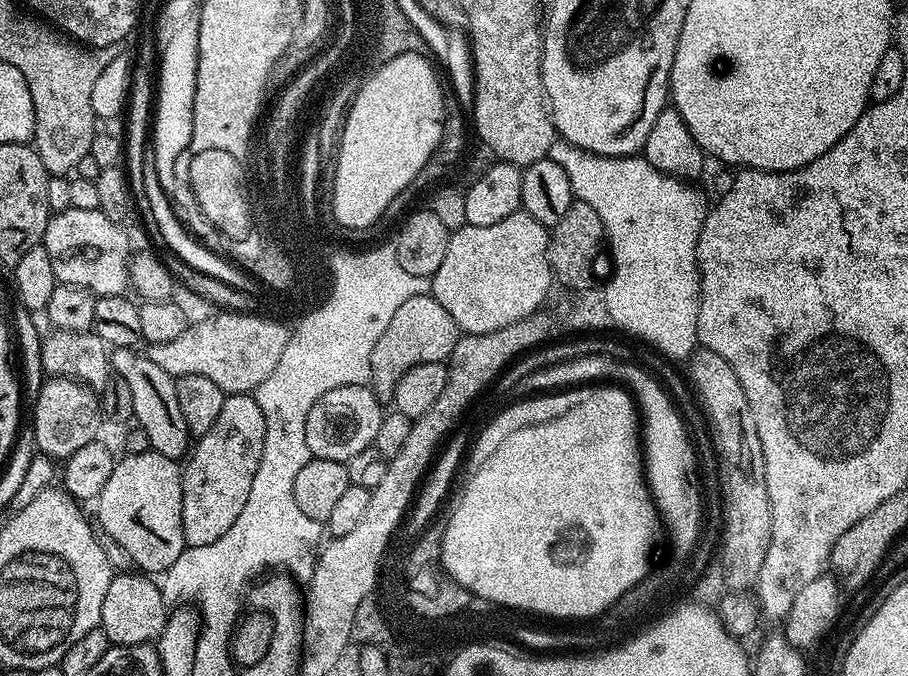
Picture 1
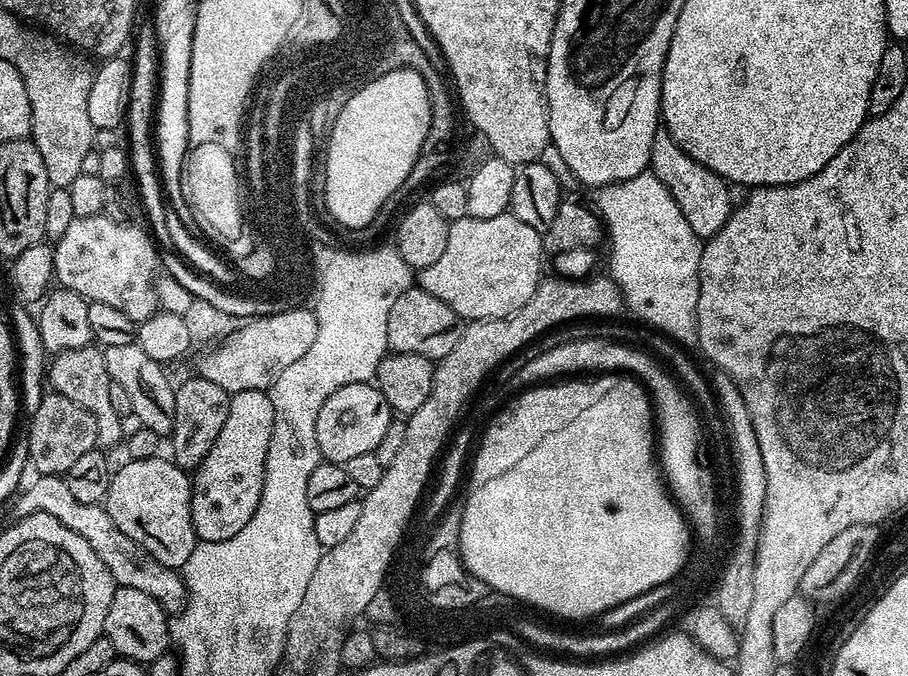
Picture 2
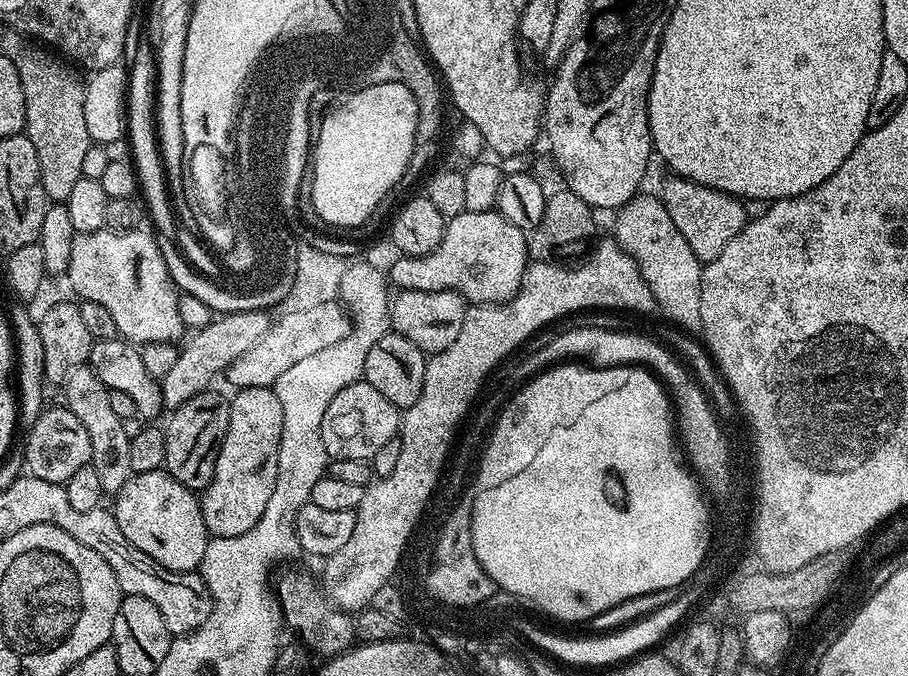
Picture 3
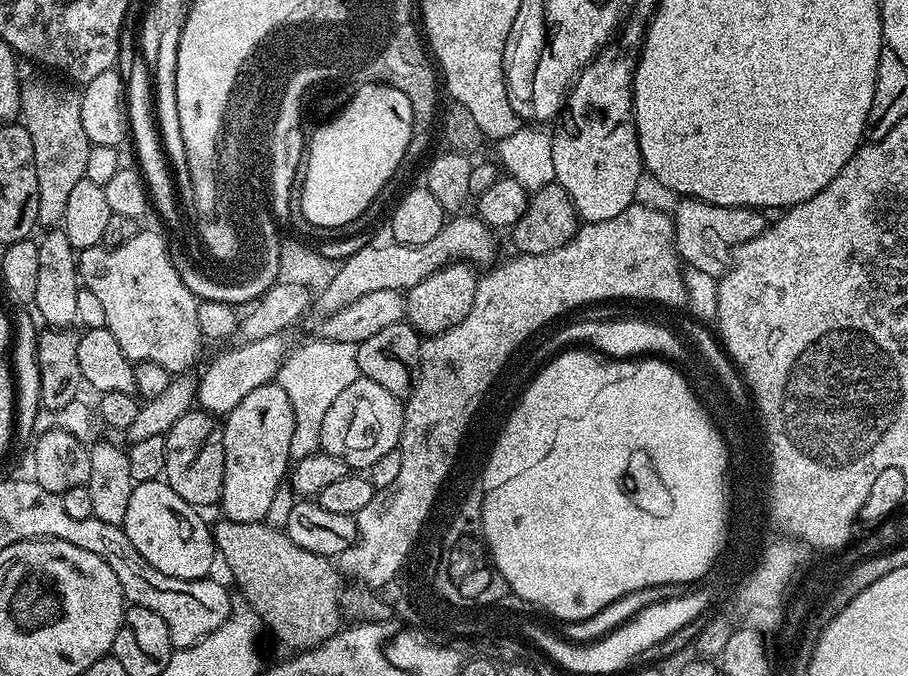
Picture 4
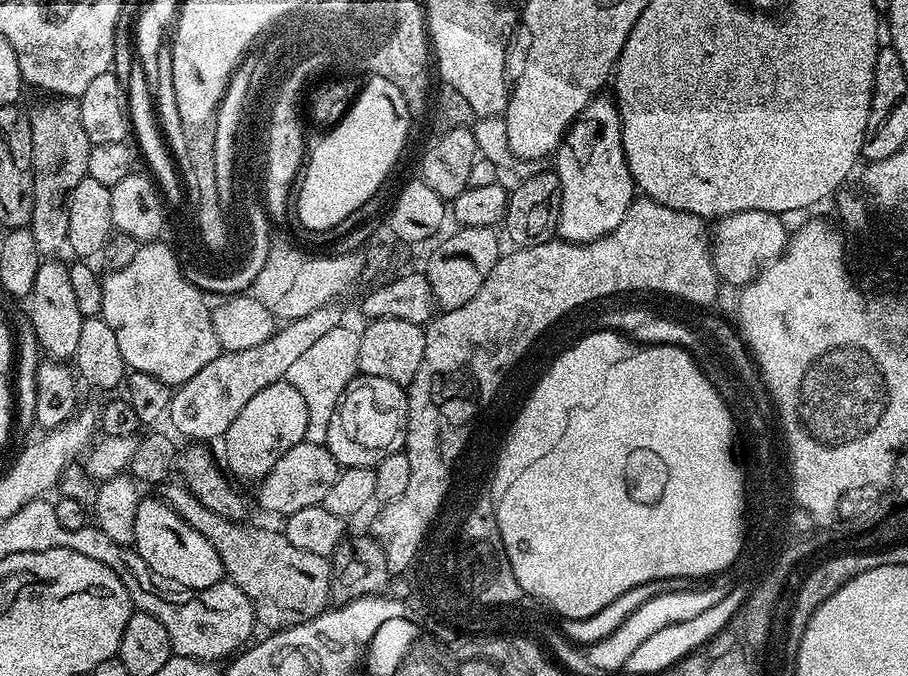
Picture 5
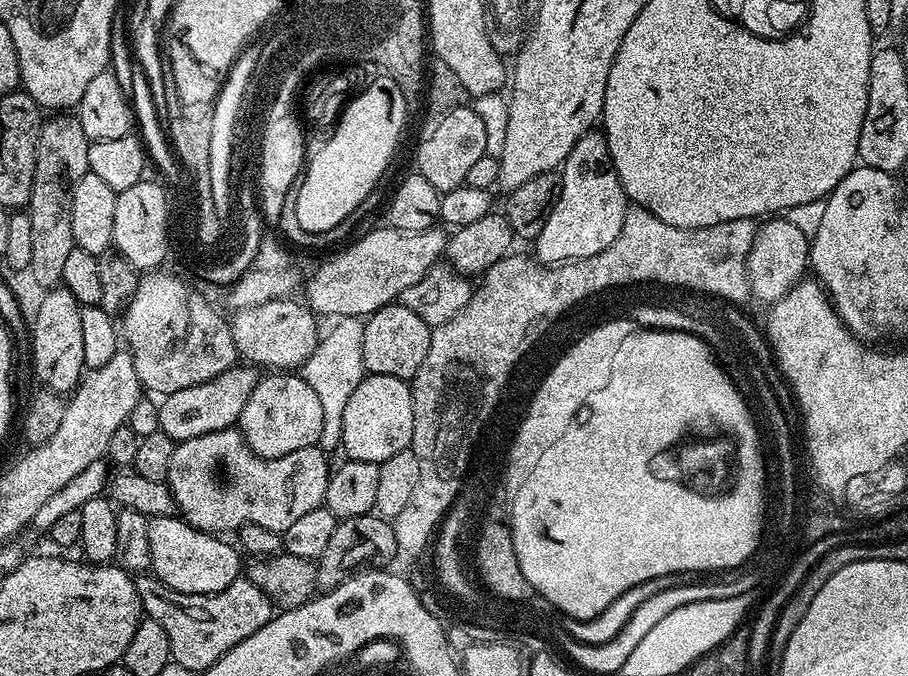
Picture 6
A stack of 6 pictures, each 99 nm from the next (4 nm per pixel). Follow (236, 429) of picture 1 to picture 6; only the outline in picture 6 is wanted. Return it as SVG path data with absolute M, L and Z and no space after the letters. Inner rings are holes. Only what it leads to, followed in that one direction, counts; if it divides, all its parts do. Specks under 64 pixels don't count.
M268 374L259 380L246 402L238 421L238 431L244 440L265 460L266 458L282 458L294 450L311 448L319 445L322 434L322 406L318 403L318 394L310 390L310 386L300 374Z

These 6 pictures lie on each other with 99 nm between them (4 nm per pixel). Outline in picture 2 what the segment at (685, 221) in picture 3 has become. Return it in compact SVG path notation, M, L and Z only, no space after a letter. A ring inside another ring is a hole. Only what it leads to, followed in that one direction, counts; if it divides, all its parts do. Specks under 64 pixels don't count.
M667 130L656 133L650 171L658 178L658 182L662 182L662 186L666 186L666 190L670 190L686 222L690 222L690 230L694 230L701 241L707 242L711 236L718 234L718 230L722 230L722 226L726 226L734 207L734 199L728 193L728 181L714 174L714 170L706 170L706 166L702 166L700 162L694 162L694 158L690 158L690 154L686 154L686 150L682 150L682 146L674 142Z

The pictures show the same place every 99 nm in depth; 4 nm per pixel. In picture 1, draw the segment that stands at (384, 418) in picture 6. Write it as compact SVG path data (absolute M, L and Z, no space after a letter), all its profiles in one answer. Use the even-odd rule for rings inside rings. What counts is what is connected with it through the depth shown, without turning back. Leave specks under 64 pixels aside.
M363 384L338 386L322 394L322 398L318 398L314 406L310 406L310 414L306 414L306 446L309 457L333 460L339 464L354 458L354 454L375 445L378 426L382 426L384 414L380 397L371 387Z

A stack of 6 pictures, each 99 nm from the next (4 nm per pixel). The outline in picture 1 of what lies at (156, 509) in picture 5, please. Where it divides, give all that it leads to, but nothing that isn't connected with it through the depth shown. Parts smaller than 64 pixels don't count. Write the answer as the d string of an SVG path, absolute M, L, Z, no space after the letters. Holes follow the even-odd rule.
M151 450L133 456L124 454L121 457L121 460L119 457L113 463L110 478L106 486L102 486L99 496L94 501L96 516L100 519L100 526L105 532L103 535L118 542L141 573L162 574L170 566L174 566L178 554L182 554L186 547L182 534L181 465Z

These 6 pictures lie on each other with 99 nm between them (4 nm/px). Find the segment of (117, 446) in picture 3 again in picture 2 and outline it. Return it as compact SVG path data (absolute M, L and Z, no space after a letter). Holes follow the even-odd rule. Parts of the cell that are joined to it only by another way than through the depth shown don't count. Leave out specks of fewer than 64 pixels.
M91 344L78 350L57 353L49 361L46 370L46 380L53 391L62 394L66 398L70 398L72 402L77 402L78 406L82 406L83 409L86 409L95 418L96 441L99 447L107 448L106 446L112 446L116 443L116 445L119 445L123 441L126 432L125 428L122 428L124 420L123 417L115 413L114 406L111 405L110 386L113 382L109 378L109 371L106 370L104 353L99 347Z

